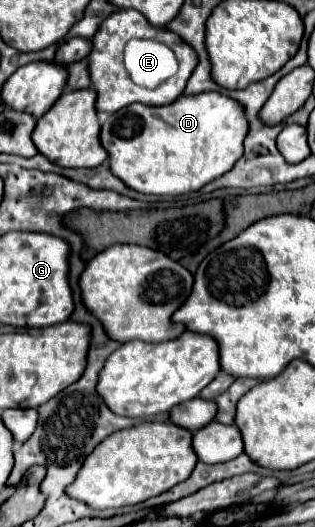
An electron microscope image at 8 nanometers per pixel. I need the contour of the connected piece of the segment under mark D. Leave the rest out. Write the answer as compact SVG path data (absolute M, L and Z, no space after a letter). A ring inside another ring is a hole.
M200 92L186 96L182 94L176 102L168 106L146 106L130 104L106 118L102 124L102 146L110 154L112 172L124 180L126 186L142 194L176 196L200 190L208 182L226 174L244 154L244 138L250 130L248 118L240 102L220 94L220 92Z

